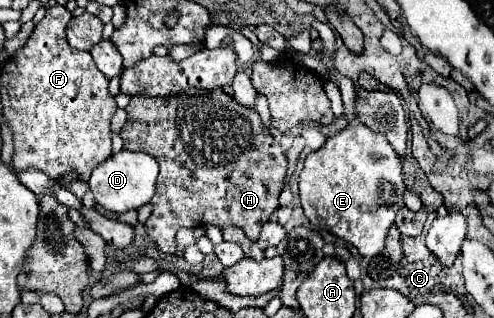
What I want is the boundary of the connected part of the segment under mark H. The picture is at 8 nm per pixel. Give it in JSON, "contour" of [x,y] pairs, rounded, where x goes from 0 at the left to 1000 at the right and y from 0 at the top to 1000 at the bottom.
{"contour":[[[379,280],[374,292],[342,305],[265,305],[253,349],[257,387],[245,412],[253,469],[302,481],[326,525],[322,588],[306,626],[310,670],[294,701],[298,739],[322,789],[354,796],[350,758],[366,714],[435,708],[451,720],[476,708],[488,714],[504,752],[516,758],[524,745],[528,708],[540,701],[565,651],[561,626],[581,550],[581,481],[569,469],[553,412],[528,387],[516,343],[472,318],[451,280]]]}

